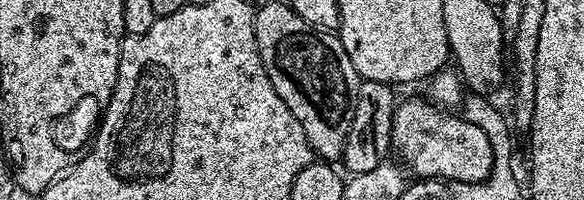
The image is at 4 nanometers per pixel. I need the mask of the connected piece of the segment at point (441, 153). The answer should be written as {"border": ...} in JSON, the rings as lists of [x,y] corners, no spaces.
{"border":[[[424,99],[402,100],[395,105],[391,145],[394,154],[407,162],[406,170],[411,170],[416,180],[440,178],[452,184],[479,183],[489,178],[493,145],[489,145],[485,129],[477,129],[467,119]]]}

